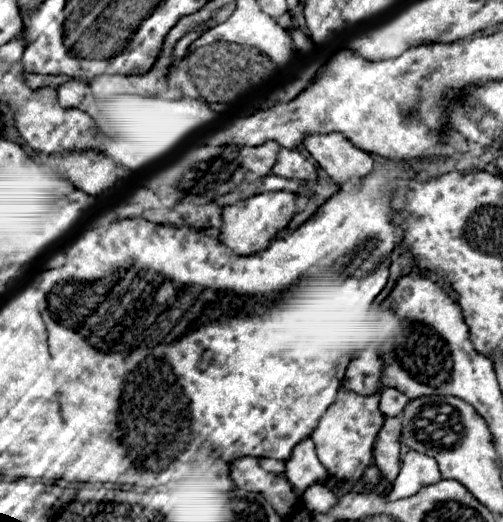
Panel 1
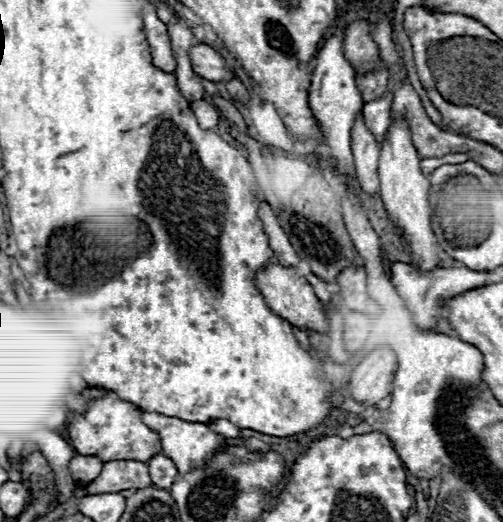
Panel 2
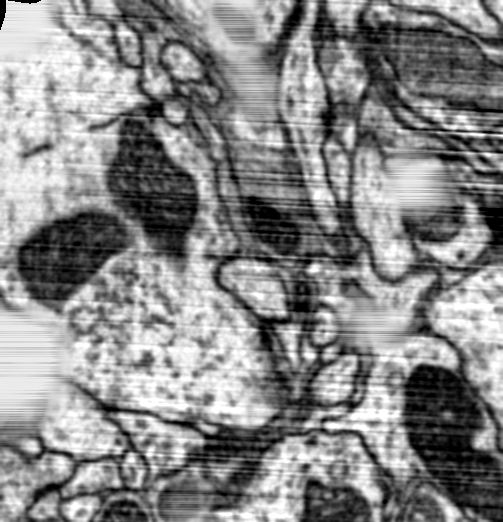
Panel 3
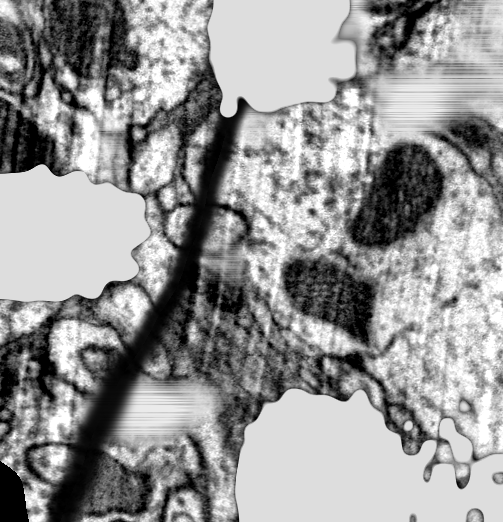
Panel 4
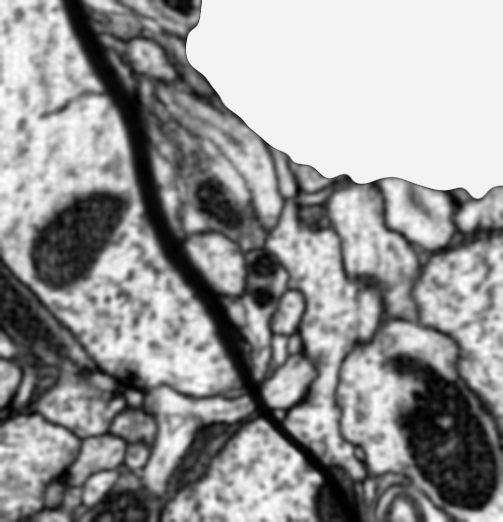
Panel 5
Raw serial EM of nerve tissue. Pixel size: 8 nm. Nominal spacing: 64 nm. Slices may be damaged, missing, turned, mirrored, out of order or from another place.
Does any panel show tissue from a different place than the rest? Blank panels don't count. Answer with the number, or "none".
none

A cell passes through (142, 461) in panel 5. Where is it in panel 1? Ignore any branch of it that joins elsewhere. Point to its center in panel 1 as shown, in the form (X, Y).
(393, 403)

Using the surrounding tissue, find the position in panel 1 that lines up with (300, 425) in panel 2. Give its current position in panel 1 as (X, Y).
(379, 256)

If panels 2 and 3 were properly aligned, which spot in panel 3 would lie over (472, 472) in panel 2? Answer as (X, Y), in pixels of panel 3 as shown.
(444, 466)

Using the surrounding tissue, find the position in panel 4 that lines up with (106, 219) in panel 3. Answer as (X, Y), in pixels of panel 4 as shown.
(370, 246)

